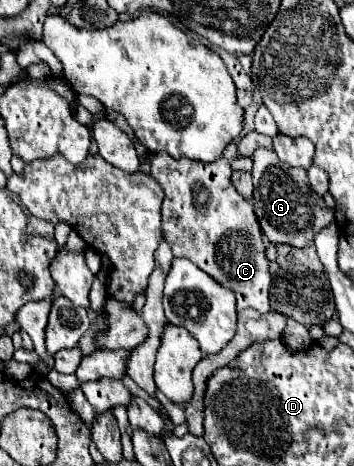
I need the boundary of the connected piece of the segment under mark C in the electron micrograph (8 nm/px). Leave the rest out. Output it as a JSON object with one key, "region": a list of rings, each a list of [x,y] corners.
{"region":[[[147,152],[145,160],[151,166],[151,176],[161,184],[165,190],[163,198],[163,236],[173,248],[173,256],[187,258],[203,272],[213,276],[219,284],[229,288],[237,296],[237,310],[255,308],[259,312],[269,312],[269,288],[271,288],[271,274],[269,274],[269,260],[265,256],[263,232],[261,224],[257,224],[257,216],[253,206],[233,188],[231,174],[233,168],[225,156],[217,158],[215,162],[195,162],[189,158],[171,158],[167,152]]]}

